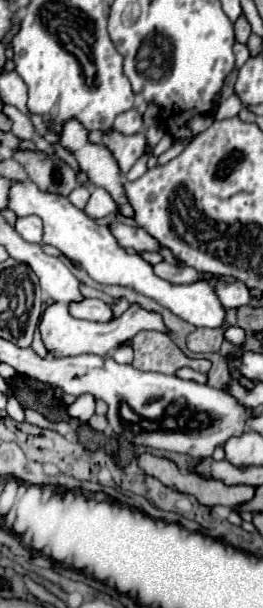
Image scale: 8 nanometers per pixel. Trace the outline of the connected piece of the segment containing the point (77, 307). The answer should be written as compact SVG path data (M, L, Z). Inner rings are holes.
M83 298L79 302L69 302L69 314L73 318L93 320L93 322L109 322L113 318L109 306L97 298Z

